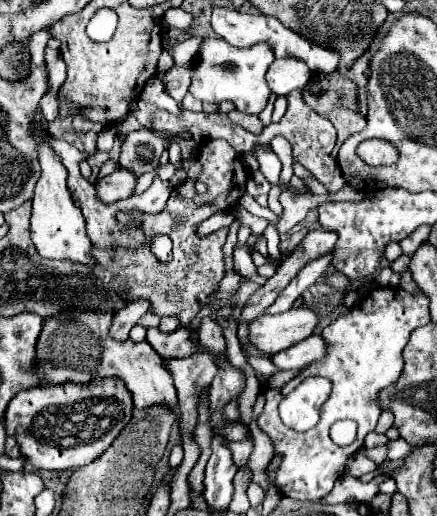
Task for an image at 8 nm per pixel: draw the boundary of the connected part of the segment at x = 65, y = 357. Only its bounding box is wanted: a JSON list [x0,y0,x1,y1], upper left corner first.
[38,312,180,416]

